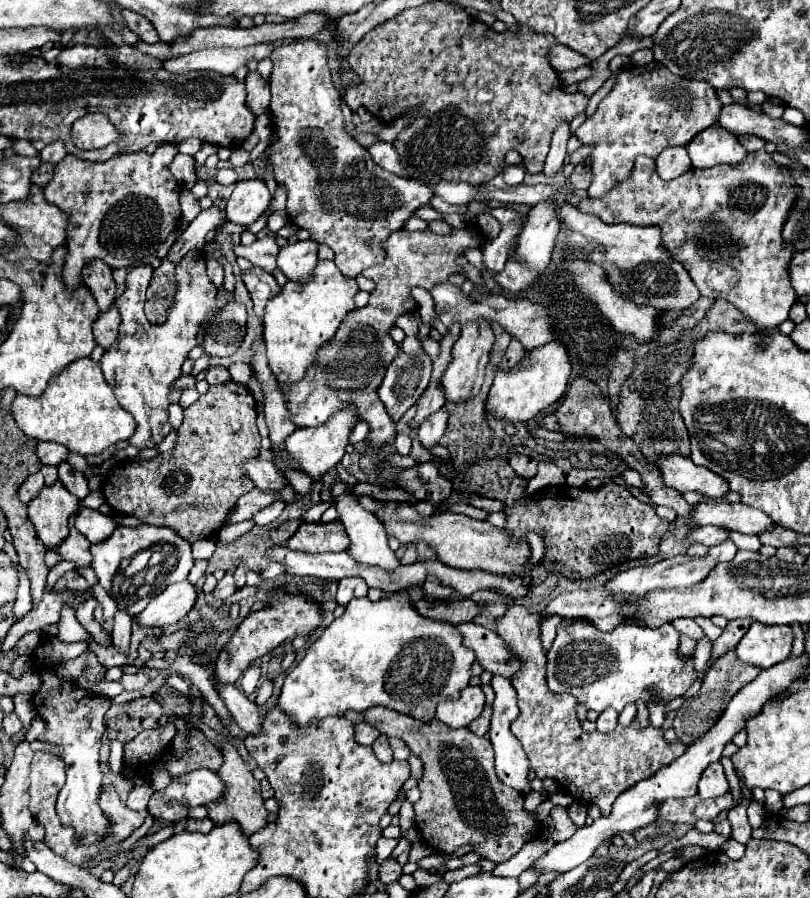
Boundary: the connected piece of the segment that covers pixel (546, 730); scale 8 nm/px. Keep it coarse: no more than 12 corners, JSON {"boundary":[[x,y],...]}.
{"boundary":[[499,592],[497,634],[523,660],[511,732],[537,778],[611,814],[685,752],[633,722],[587,734],[545,682],[541,608]]}

